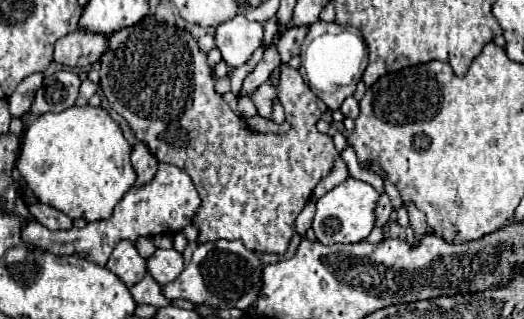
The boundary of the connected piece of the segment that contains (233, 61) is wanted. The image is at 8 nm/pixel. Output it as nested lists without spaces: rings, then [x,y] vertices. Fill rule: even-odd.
[[[235,16],[217,26],[215,46],[221,50],[223,60],[237,68],[263,46],[263,24],[251,22],[245,16]]]

